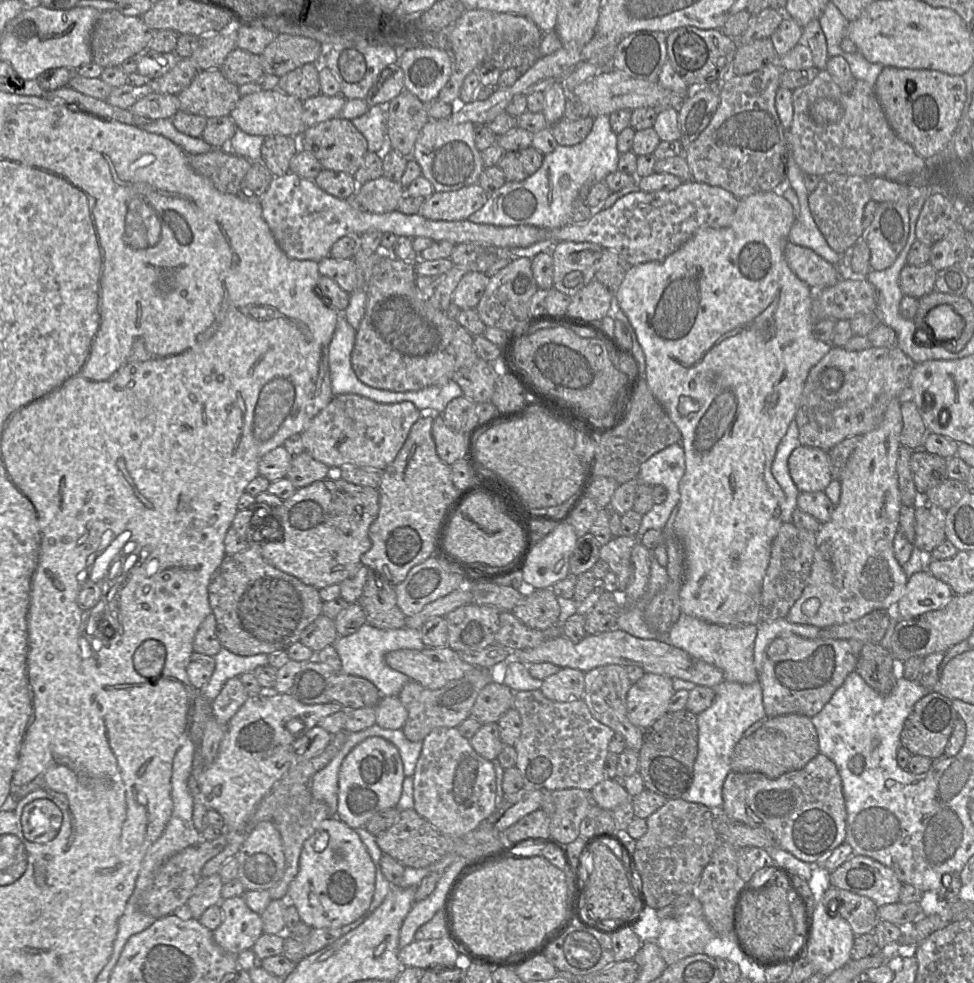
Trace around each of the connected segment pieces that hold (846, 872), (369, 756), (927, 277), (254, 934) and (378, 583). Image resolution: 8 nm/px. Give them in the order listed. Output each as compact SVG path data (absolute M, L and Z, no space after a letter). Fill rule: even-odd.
M853 855L832 871L830 883L837 888L866 896L878 907L899 902L903 887L892 869L864 855Z
M381 737L366 738L347 754L340 766L336 817L353 830L364 828L376 813L397 806L404 779L403 763L395 745Z
M930 264L905 265L899 275L899 287L904 296L916 299L935 290L937 270Z
M241 895L222 899L219 902L221 909L221 923L212 930L215 943L222 949L239 954L240 952L251 949L256 940L263 934L263 924L260 914L252 911L245 903Z
M370 568L357 603L364 610L366 623L376 628L399 629L406 626L406 616L397 605L394 586Z

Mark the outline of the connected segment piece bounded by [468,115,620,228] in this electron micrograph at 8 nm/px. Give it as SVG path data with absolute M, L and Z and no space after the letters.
M600 115L594 118L593 127L587 137L573 146L556 146L553 152L544 155L541 167L530 177L520 182L506 182L501 188L488 195L487 202L468 220L478 224L495 226L533 225L541 228L559 228L572 222L572 214L578 204L579 192L584 185L604 181L605 177L617 170L619 161L617 134L611 129L609 116Z

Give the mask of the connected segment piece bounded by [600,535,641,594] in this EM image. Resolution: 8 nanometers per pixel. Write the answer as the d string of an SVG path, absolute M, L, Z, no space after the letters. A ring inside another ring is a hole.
M618 536L603 545L600 559L605 561L617 576L619 594L623 594L633 573L632 549L641 538L638 536Z

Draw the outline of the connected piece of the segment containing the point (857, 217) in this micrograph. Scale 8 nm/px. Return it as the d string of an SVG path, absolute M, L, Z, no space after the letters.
M835 172L819 177L816 189L808 197L812 217L829 246L836 253L850 252L860 238L864 239L862 227L864 207L872 200L868 180L858 175Z

